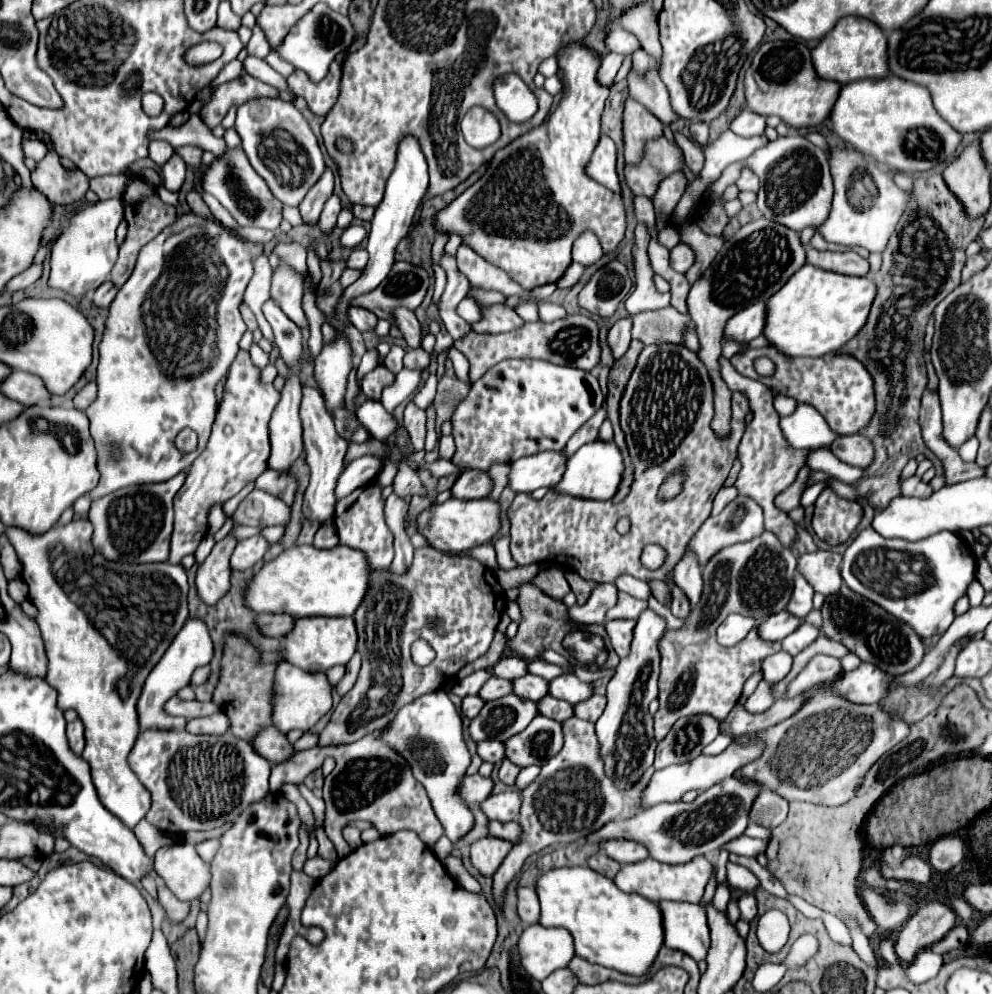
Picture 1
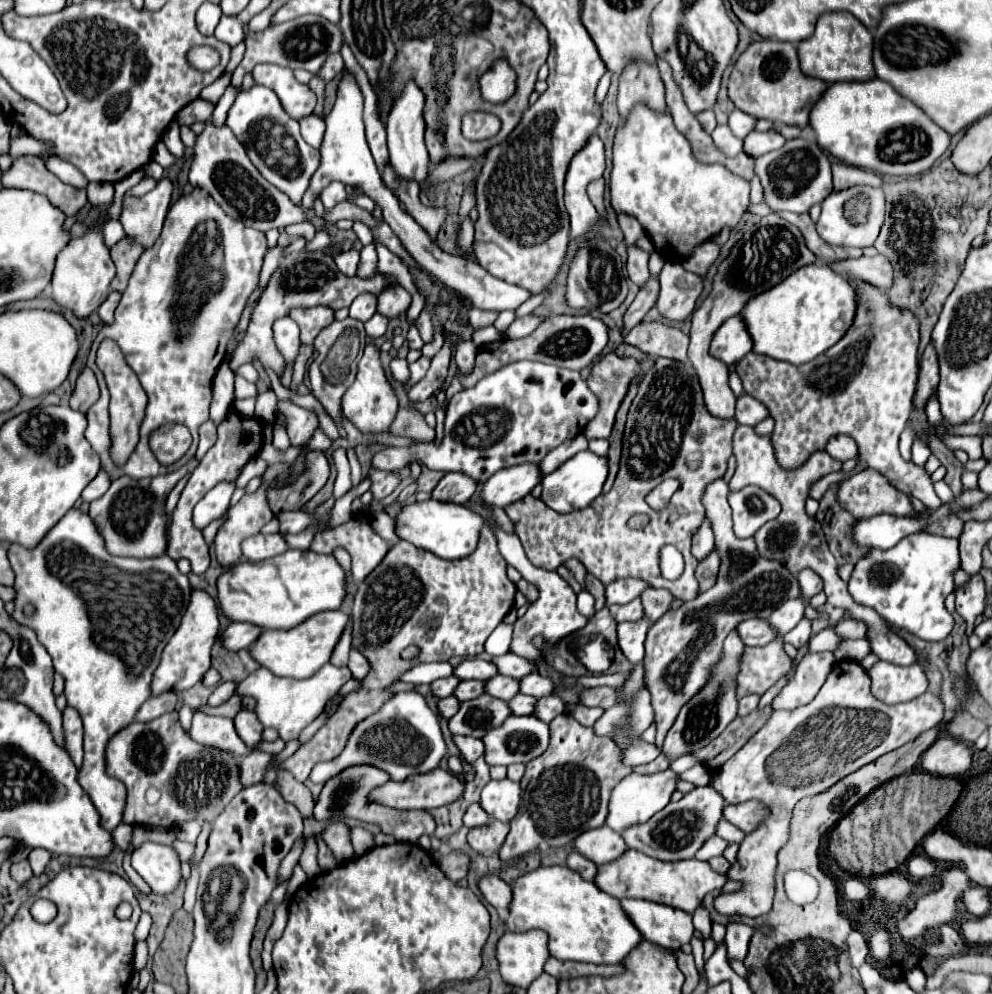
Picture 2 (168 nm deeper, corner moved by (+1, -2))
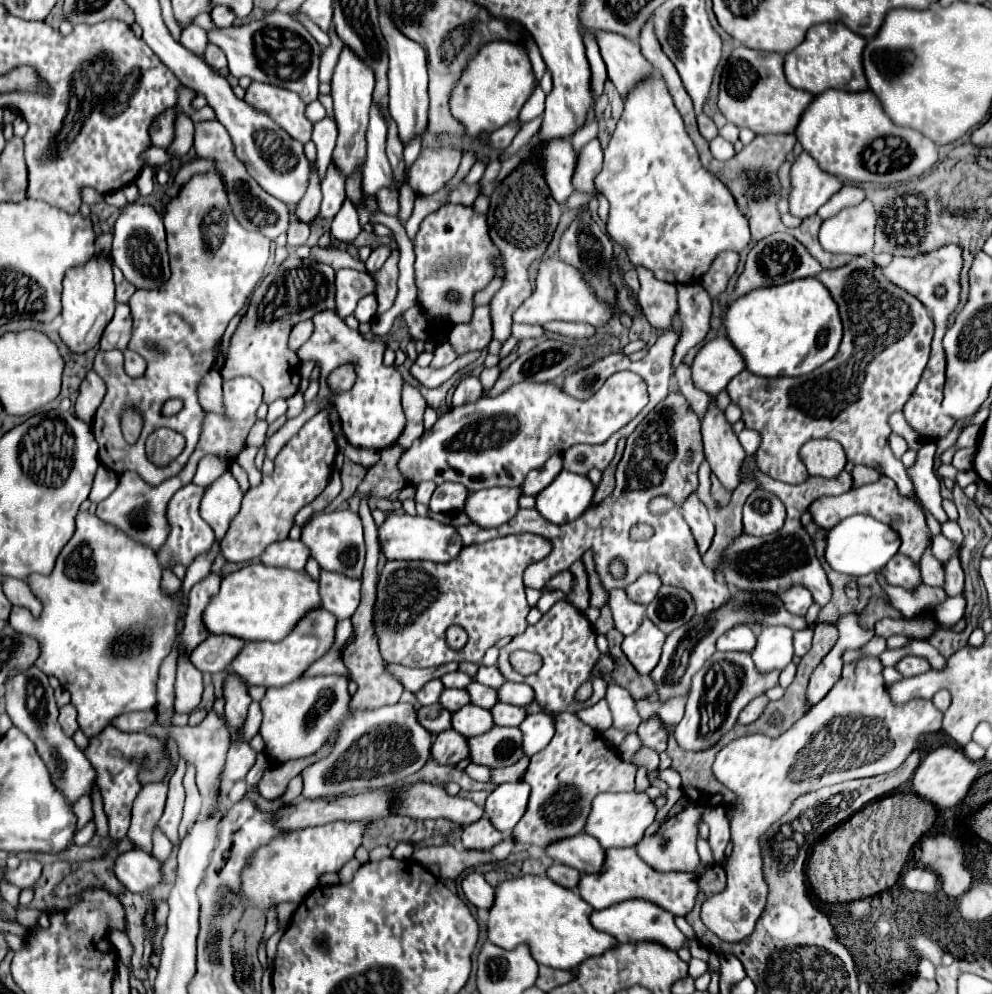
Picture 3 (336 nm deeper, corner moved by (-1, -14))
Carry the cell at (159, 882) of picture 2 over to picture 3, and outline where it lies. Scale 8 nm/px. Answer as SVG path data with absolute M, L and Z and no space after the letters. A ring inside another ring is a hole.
M132 849L120 855L114 871L132 893L146 893L162 883L162 861L142 849Z

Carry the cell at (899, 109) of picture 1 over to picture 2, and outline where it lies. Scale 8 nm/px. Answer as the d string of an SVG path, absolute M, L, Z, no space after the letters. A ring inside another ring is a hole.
M878 77L828 85L810 111L808 125L816 131L818 145L832 157L878 175L918 175L930 169L950 145L946 131L930 123L914 103L902 99L890 83Z

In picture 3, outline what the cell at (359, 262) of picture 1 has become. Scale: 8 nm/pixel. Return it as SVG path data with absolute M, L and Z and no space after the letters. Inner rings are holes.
M356 269L336 271L336 313L342 319L352 315L356 303L370 293L376 293L376 281L368 273Z

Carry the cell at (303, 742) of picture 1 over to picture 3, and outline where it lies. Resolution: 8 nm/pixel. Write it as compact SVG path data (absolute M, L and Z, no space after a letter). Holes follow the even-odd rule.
M234 741L230 743L228 755L226 755L226 767L222 771L224 781L240 781L246 777L246 773L252 769L256 763L258 753L244 741Z

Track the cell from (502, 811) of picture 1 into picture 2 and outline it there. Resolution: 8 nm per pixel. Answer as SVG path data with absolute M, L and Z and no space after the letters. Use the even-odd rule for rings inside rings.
M508 777L500 781L490 781L482 789L480 805L492 819L510 823L520 805L520 783L510 781Z

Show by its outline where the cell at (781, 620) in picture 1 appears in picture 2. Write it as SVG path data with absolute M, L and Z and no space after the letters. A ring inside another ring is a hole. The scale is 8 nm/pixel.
M746 619L738 623L736 631L748 647L764 647L766 643L774 641L774 629L764 619Z

